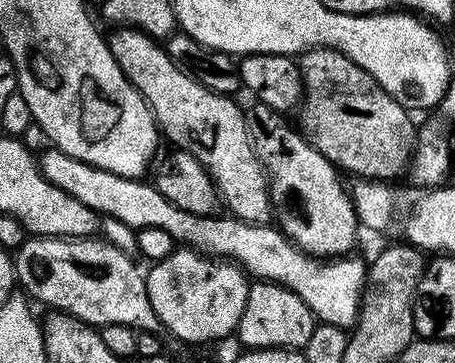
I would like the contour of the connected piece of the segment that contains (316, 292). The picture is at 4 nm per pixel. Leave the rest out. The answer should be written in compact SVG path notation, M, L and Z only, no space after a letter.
M36 126L29 129L27 143L33 150L47 149L39 156L42 174L52 184L59 186L59 190L71 194L71 198L79 198L79 202L96 212L98 217L110 216L111 219L133 228L132 230L167 230L167 234L171 234L174 241L195 248L210 258L224 258L226 261L236 262L250 277L258 281L284 284L292 292L299 294L303 302L307 302L318 321L335 324L346 330L352 329L356 324L367 277L366 261L356 260L356 255L350 254L326 262L316 256L306 256L280 227L273 225L272 228L272 223L255 224L248 220L236 219L229 214L197 216L194 212L175 206L152 183L144 184L144 179L132 180L126 176L111 174L111 170L91 166L63 150L50 146L44 132Z

